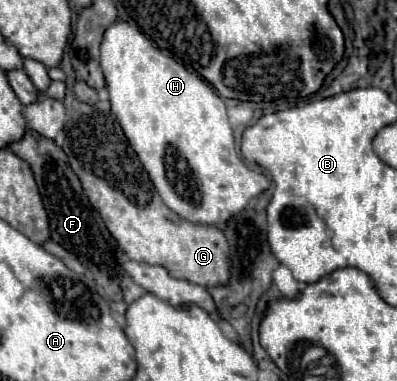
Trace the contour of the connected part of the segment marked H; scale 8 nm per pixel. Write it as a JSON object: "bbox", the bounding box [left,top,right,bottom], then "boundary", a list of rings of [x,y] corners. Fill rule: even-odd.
{"bbox":[101,21,269,225],"boundary":[[[115,21],[115,23],[105,31],[105,37],[103,37],[103,43],[101,43],[101,69],[103,69],[105,81],[107,81],[107,89],[109,89],[111,113],[117,117],[119,125],[123,127],[125,137],[129,139],[133,151],[137,153],[139,161],[143,163],[145,171],[149,173],[149,179],[151,179],[151,183],[155,185],[155,189],[159,191],[161,199],[163,199],[165,205],[167,205],[169,209],[173,209],[181,219],[187,219],[187,221],[191,221],[191,223],[207,223],[207,225],[225,223],[231,215],[237,215],[239,211],[243,211],[245,205],[247,205],[253,197],[257,197],[261,191],[265,191],[265,189],[269,187],[269,179],[267,179],[263,173],[259,173],[259,171],[255,171],[255,169],[247,169],[247,165],[241,161],[240,151],[237,149],[237,142],[240,141],[241,137],[238,137],[237,125],[233,125],[233,119],[231,119],[231,113],[233,113],[233,109],[237,109],[237,107],[229,107],[231,103],[233,103],[233,105],[247,105],[247,103],[249,103],[249,105],[253,106],[258,106],[258,104],[219,97],[219,95],[215,93],[215,89],[213,89],[209,83],[205,83],[205,80],[200,75],[197,75],[196,72],[189,69],[182,62],[177,61],[168,51],[159,49],[149,37],[145,37],[145,35],[141,33],[140,28],[133,22]]]}

